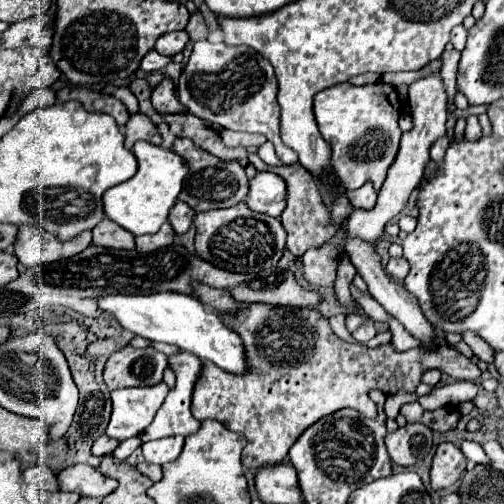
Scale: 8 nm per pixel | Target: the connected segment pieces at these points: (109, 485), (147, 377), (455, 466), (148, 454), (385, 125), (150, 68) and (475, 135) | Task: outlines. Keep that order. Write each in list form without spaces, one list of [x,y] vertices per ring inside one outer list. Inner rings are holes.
[[[74,464],[64,468],[58,474],[58,484],[64,492],[78,492],[80,496],[90,498],[104,498],[118,486],[114,478],[106,478],[98,468],[88,464]]]
[[[124,346],[118,352],[114,352],[106,366],[104,366],[104,382],[110,390],[116,388],[132,388],[132,386],[154,386],[162,382],[164,370],[168,366],[168,360],[162,352],[154,350],[154,348],[132,348],[132,346]]]
[[[442,442],[432,460],[430,484],[434,490],[450,488],[454,482],[462,478],[464,470],[466,470],[466,456],[462,454],[462,450],[452,442]]]
[[[168,436],[168,438],[160,438],[148,444],[142,444],[142,452],[146,462],[150,464],[166,464],[178,458],[178,454],[182,452],[184,446],[184,438],[182,436]]]
[[[346,82],[324,88],[314,96],[314,116],[322,138],[332,146],[332,166],[344,188],[356,190],[368,180],[378,192],[390,162],[398,154],[402,136],[398,128],[400,100],[396,88],[386,82],[368,86],[352,86]]]
[[[152,50],[142,58],[142,64],[140,64],[138,70],[150,74],[150,72],[156,72],[156,70],[164,68],[168,62],[182,62],[182,54],[176,54],[176,56],[168,58],[168,56],[160,56],[156,50]]]
[[[471,115],[466,119],[466,129],[464,136],[468,141],[476,141],[478,140],[481,135],[481,127],[478,121],[477,116]]]

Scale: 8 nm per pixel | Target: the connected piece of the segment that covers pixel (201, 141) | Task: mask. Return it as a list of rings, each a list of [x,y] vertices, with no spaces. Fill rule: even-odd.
[[[180,112],[180,114],[166,114],[164,116],[166,124],[170,126],[170,130],[178,136],[178,138],[190,138],[196,146],[200,146],[202,150],[222,158],[222,160],[236,160],[244,166],[248,178],[254,178],[256,168],[248,162],[248,152],[246,148],[228,148],[220,134],[208,126],[204,120],[192,116],[190,112]]]

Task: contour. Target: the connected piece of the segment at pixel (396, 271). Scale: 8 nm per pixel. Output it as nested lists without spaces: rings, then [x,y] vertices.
[[[402,256],[400,258],[390,258],[388,266],[386,266],[386,272],[396,280],[404,280],[406,274],[408,274],[408,262]]]

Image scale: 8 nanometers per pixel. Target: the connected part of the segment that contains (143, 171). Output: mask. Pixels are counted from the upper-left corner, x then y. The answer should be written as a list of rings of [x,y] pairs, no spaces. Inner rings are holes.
[[[148,142],[134,144],[132,152],[138,160],[138,172],[130,180],[126,180],[118,186],[112,186],[110,190],[104,192],[104,196],[102,196],[104,214],[110,220],[114,220],[118,226],[132,232],[134,236],[154,234],[168,220],[168,212],[176,204],[176,198],[182,188],[182,180],[188,174],[188,166],[178,154],[174,154],[162,146],[148,144]]]

